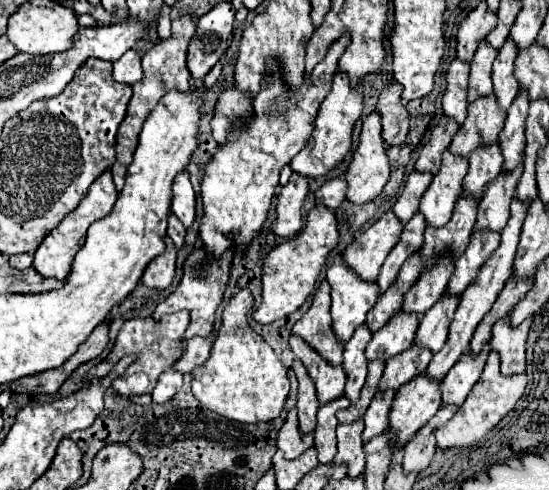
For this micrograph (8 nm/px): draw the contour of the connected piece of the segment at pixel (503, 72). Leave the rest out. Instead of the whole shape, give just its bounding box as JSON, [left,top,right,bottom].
[492,36,520,110]

